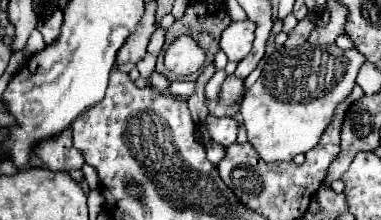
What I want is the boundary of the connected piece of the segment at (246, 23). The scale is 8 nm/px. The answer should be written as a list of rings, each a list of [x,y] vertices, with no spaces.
[[[246,18],[246,20],[232,22],[232,24],[222,32],[220,48],[226,52],[228,60],[240,62],[242,58],[246,58],[246,56],[250,54],[252,42],[254,42],[254,28],[256,28],[256,24]]]

